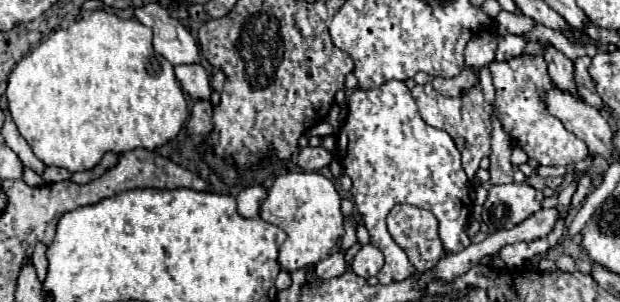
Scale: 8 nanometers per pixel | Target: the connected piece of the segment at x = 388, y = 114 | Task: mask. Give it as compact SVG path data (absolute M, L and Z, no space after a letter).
M389 80L373 90L357 88L349 100L349 116L343 124L347 148L341 156L343 174L353 180L353 202L369 232L371 244L385 254L385 266L377 274L381 284L405 280L413 274L407 254L393 242L387 232L387 214L395 204L407 202L431 210L439 220L439 236L445 252L465 250L471 240L467 236L467 220L471 216L471 184L461 168L461 154L451 136L423 122L417 104L405 82Z

